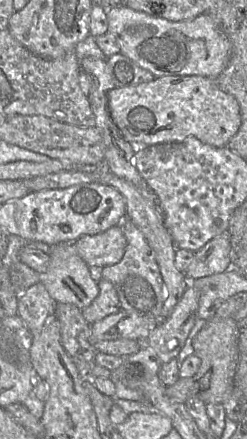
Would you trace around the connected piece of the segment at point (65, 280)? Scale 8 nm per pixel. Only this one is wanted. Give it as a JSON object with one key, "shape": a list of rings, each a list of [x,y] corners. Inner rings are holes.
{"shape":[[[62,242],[50,247],[49,264],[45,272],[39,273],[39,281],[57,303],[68,303],[78,308],[87,308],[98,295],[98,278],[77,254],[73,242]]]}

